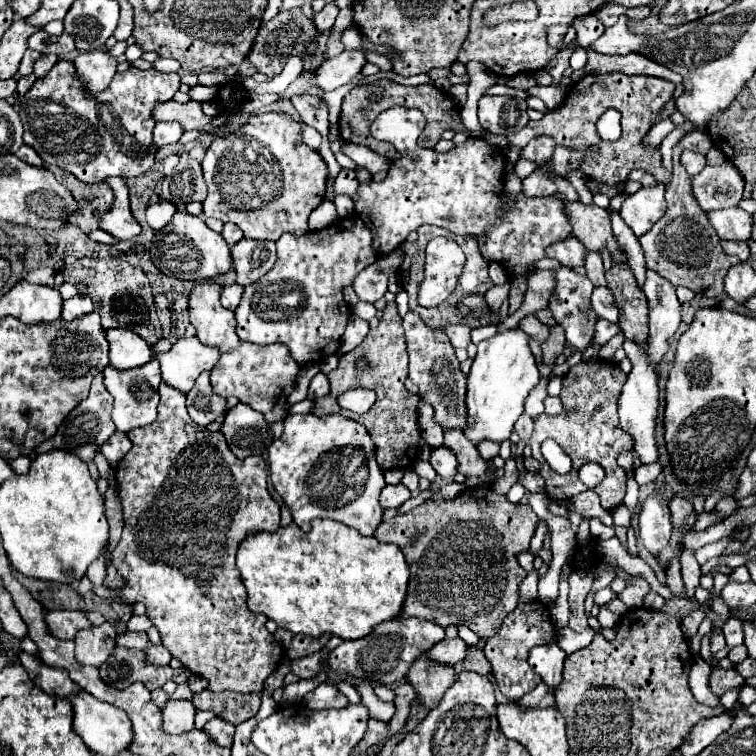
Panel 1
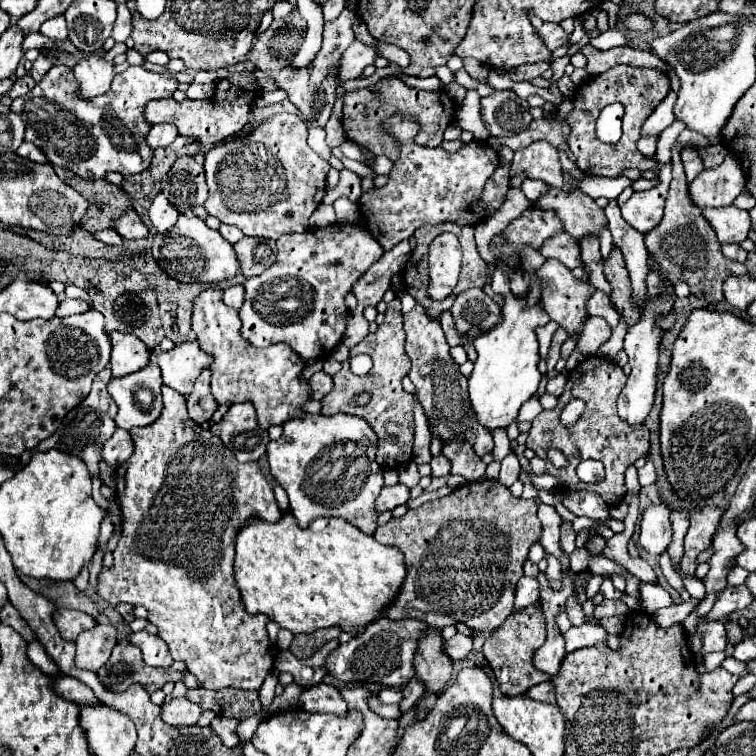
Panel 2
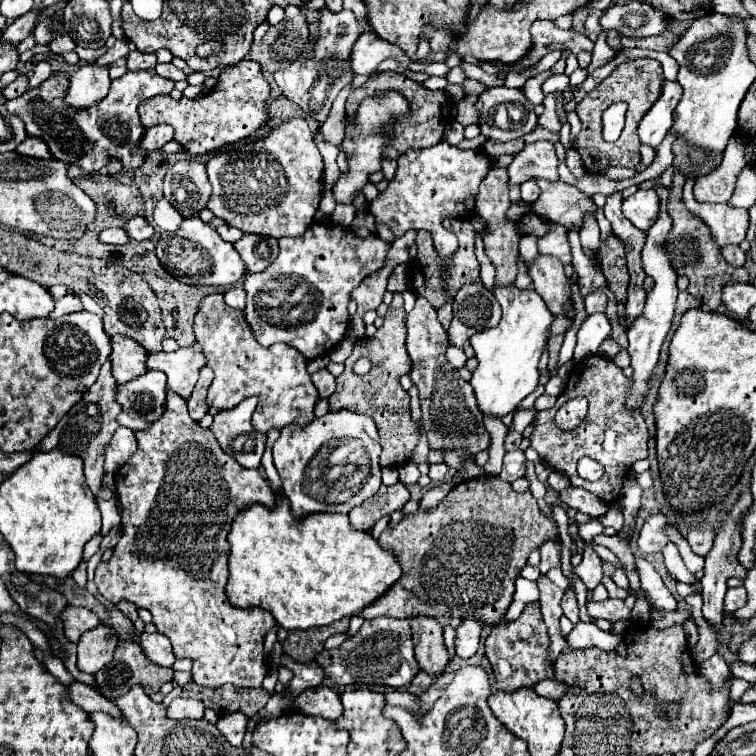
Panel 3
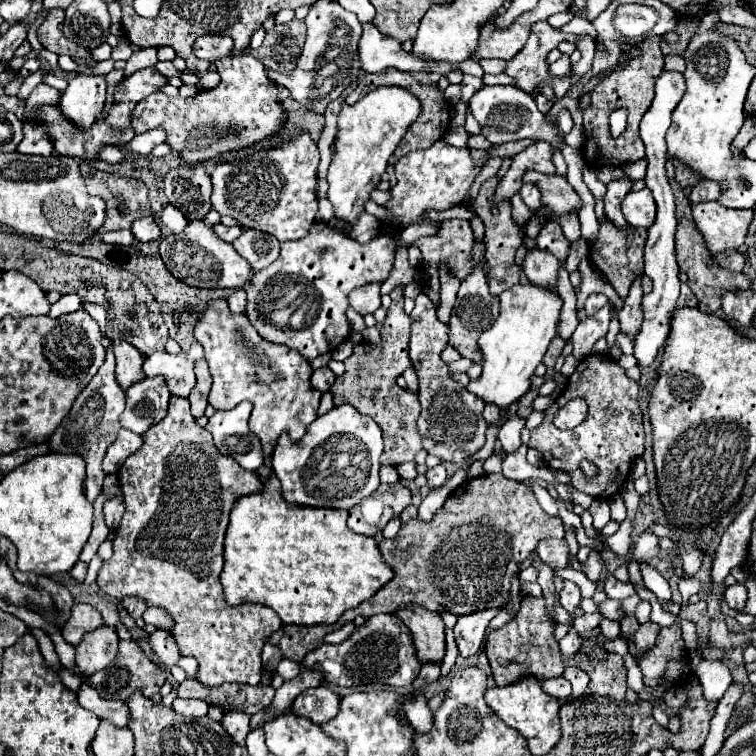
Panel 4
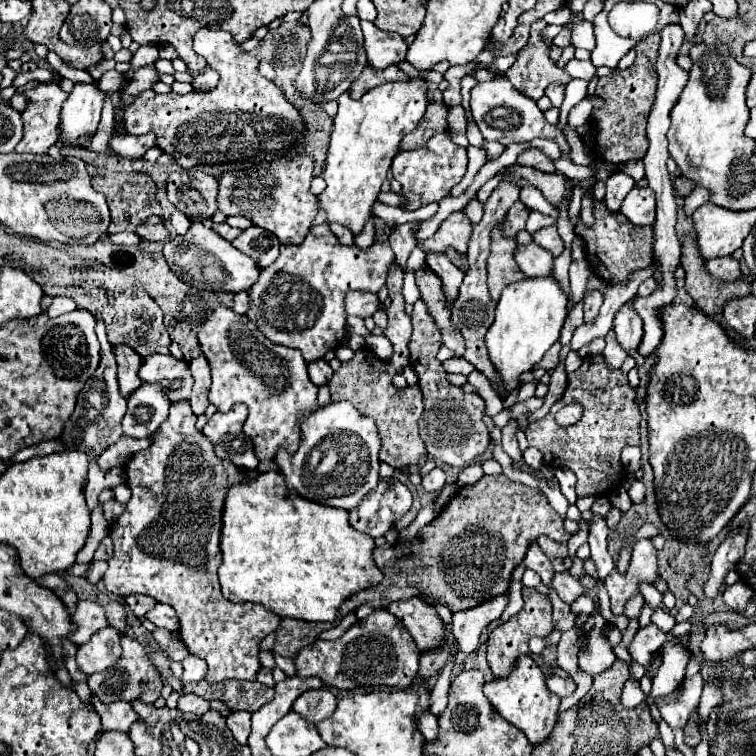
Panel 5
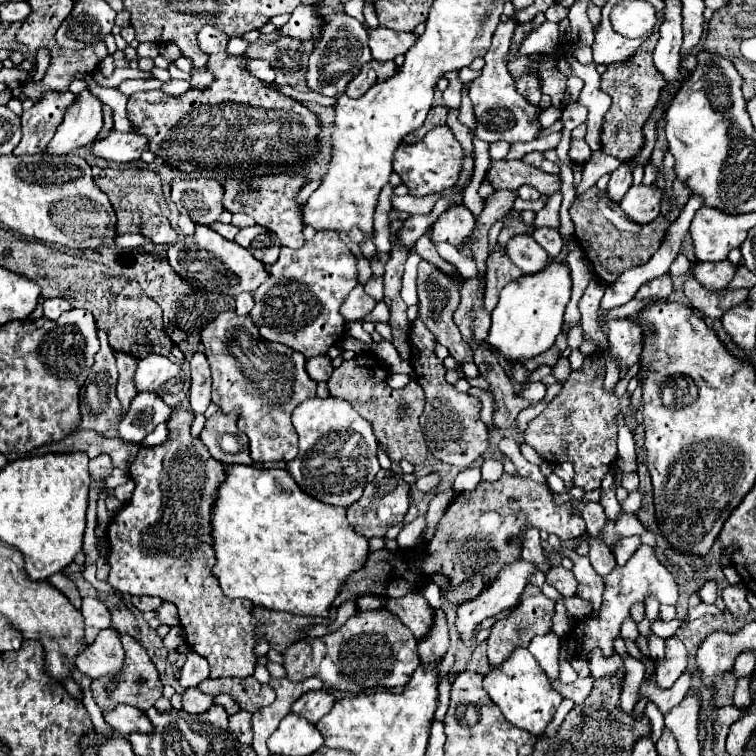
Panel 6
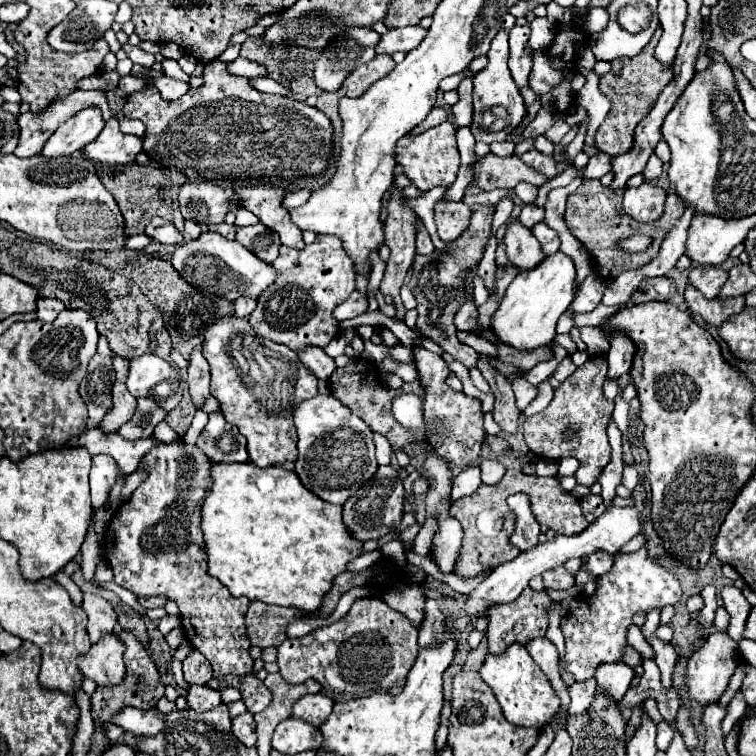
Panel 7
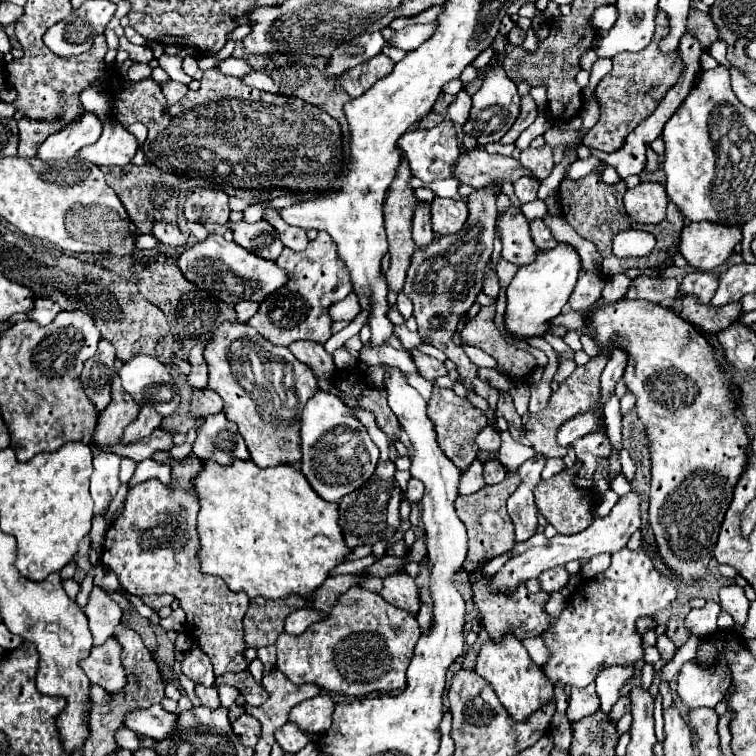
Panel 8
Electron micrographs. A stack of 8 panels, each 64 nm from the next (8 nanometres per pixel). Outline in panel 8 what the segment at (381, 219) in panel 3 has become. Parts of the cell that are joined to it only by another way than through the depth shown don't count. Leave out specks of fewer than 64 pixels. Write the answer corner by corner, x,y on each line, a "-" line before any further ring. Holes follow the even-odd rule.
450,120
440,122
434,128
428,130
408,130
400,140
398,140
398,148
402,150
402,154
408,158
410,162
410,170
416,178
424,180
424,182
432,182
432,180
442,180
442,178
450,178
452,176
452,166
460,156
458,150
458,140
456,140
456,126

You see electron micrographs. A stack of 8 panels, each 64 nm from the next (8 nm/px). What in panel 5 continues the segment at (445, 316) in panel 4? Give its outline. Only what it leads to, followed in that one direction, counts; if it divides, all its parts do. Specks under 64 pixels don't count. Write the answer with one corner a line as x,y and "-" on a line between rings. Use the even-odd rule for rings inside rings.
426,252
426,264
440,276
444,292
446,292
446,300
454,302
458,296
458,288
462,284
464,272
458,270
444,254
434,254
434,252

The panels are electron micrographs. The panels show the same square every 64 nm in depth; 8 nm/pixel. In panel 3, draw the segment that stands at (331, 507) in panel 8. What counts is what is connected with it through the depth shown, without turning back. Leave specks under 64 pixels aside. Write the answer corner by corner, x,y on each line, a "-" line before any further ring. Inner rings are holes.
276,494
274,508
262,506
258,502
254,506
242,508
242,512
238,512
232,522
228,544
228,602
238,608
260,606
272,612
276,622
286,630
328,626
344,616
354,616
364,606
380,598
402,576
396,558
390,552
382,550
368,532
354,530
346,514
306,514
300,520
294,518
284,494

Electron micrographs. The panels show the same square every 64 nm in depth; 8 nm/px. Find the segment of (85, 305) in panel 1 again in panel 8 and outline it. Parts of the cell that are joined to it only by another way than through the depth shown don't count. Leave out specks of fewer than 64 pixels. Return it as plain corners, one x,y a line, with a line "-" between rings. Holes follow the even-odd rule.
38,298
34,300
34,308
26,312
28,320
34,320
38,326
46,326
54,320
54,316
60,312
60,306
54,304
50,298

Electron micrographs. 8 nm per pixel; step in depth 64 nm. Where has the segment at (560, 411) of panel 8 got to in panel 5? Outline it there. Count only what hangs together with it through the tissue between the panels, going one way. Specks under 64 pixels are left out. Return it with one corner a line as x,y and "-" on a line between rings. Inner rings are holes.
602,354
586,356
582,360
582,366
576,372
568,374
568,386
564,396
550,408
550,412
542,420
532,422
526,428
528,444
542,452
548,466
568,466
570,470
574,470
578,478
578,496
608,494
608,490
616,490
626,478
626,472
620,464
622,446
638,446
640,442
640,412
634,398
636,390
628,386
626,374
622,374
620,370
608,370
-
572,402
582,406
582,418
572,426
560,426
554,416
560,408

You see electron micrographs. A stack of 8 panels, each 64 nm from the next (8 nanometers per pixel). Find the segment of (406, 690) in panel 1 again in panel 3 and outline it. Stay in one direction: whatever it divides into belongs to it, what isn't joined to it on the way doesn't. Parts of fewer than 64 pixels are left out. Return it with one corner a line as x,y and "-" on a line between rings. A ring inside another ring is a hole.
420,670
418,674
416,674
416,678
410,682
410,686
408,686
408,692
412,692
412,694
416,694
416,696
420,696
430,684
434,682
434,676
432,674
426,674
424,670

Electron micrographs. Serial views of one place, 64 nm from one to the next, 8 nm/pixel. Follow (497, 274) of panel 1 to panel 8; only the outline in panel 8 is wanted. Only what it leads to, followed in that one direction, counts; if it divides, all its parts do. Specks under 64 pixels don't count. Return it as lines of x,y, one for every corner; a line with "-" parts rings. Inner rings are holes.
558,242
558,246
550,250
540,250
536,260
532,264
526,264
518,268
514,280
510,282
506,296
506,328
516,338
526,336
544,336
548,326
546,322
560,314
564,304
568,302
568,296
572,294
576,280
580,276
580,256
572,244

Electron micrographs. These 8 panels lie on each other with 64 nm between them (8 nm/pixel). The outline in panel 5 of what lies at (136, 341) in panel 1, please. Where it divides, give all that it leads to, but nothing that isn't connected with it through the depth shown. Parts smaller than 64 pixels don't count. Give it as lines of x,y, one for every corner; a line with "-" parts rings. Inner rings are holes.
116,346
114,354
116,354
116,362
118,362
120,394
124,398
128,398
142,384
138,378
138,368
142,364
142,358
130,346

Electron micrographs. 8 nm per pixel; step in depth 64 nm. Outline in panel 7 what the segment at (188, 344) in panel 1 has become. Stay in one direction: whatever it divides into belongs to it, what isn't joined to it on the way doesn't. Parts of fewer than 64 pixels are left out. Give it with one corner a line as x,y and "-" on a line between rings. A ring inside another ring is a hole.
144,354
130,360
126,388
134,398
154,398
154,402
158,402
166,412
174,410
182,398
182,380
178,370
156,354

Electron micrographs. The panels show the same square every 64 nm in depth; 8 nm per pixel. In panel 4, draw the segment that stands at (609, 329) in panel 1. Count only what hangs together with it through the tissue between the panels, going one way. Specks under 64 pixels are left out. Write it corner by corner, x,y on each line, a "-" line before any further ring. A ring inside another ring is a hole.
608,302
606,306
602,306
592,318
586,318
578,324
578,328
572,334
572,344
574,344
574,356
576,358
584,358
590,354
590,348
594,346
594,342
598,338
604,338
608,332
608,324
614,312
614,304

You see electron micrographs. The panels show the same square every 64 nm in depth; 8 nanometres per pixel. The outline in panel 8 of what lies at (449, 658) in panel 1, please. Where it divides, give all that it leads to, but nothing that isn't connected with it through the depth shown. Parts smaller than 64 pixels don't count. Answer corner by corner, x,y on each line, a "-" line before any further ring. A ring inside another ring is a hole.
630,490
630,494
622,496
618,500
618,504
612,508
610,516
606,518
596,518
592,522
590,528
586,528
584,532
578,532
578,534
572,534
572,536
562,536
562,534
556,534
548,546
534,546
530,550
526,550
524,554
520,556
514,556
510,558
502,568
500,572
496,574
494,578
494,586
496,590
500,592
514,592
516,586
520,582
526,582
528,578
536,578
540,572
552,568
552,566
564,566
566,562
570,560
588,560
596,554
602,554
602,552
608,552
608,554
614,554
618,550
622,550
628,542
628,538
640,528
640,492
638,490

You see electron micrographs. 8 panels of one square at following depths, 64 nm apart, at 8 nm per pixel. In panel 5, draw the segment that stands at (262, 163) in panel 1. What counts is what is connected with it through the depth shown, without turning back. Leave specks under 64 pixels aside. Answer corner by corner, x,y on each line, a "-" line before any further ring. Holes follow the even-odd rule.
300,154
290,158
276,158
268,164
268,168
266,162
258,162
250,170
224,174
218,178
218,210
226,216
246,216
256,226
278,236
280,244
298,246
298,242
306,238
308,228
316,216
316,196
308,192
312,182
312,168
314,160
306,154

